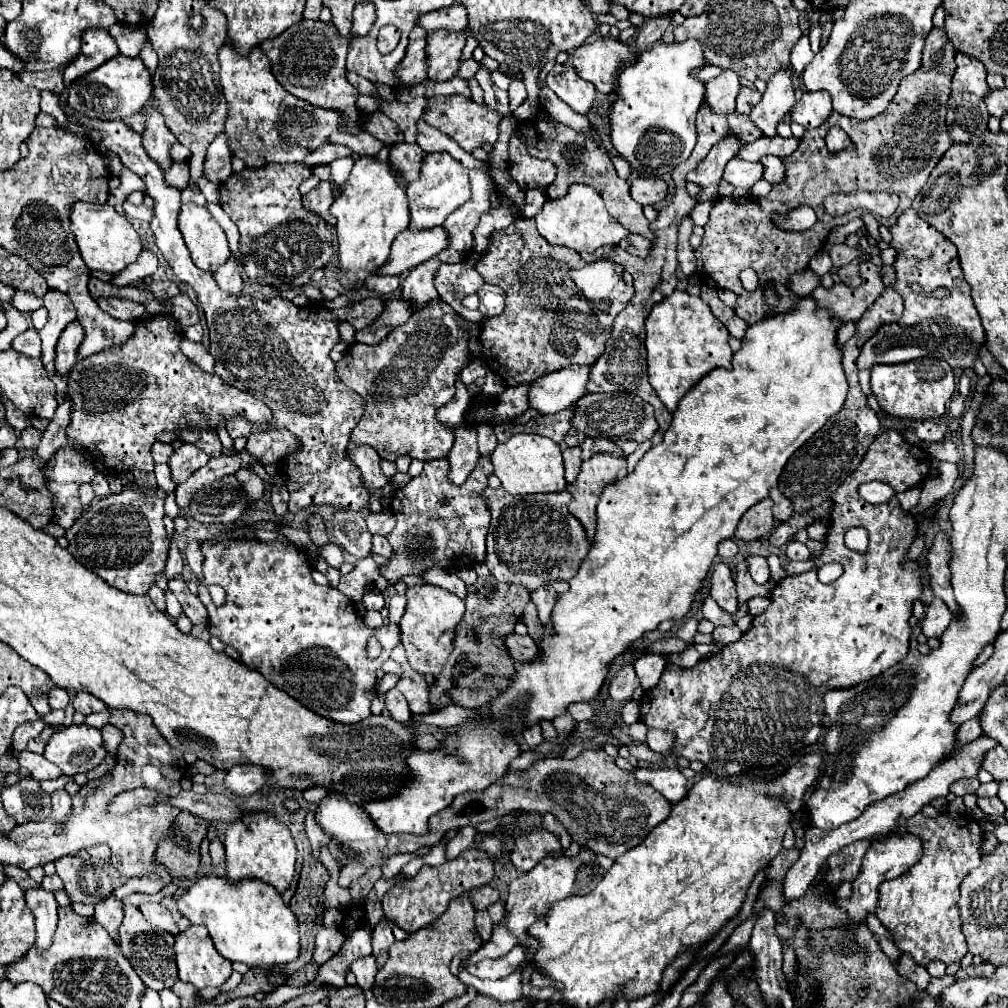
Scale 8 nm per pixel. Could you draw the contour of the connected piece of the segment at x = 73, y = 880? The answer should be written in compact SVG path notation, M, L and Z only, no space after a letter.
M60 858L54 862L56 874L64 882L64 890L68 892L72 902L84 902L84 904L96 904L108 894L112 894L112 882L106 870L94 870L94 868L82 868L78 866L80 860L68 860Z

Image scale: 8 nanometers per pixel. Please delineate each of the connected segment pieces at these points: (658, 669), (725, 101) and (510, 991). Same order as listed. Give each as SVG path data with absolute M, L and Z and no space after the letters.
M644 654L634 662L636 676L638 676L644 690L650 690L658 684L664 666L666 666L666 660L660 654Z
M724 70L718 78L706 84L706 100L716 114L730 114L736 110L736 96L740 92L740 80L736 72Z
M462 966L458 978L464 984L474 986L478 992L484 992L484 994L496 998L498 1002L514 1002L514 1000L520 1000L520 996L522 996L522 984L520 984L522 974L520 972L514 972L512 976L504 978L504 980L498 980L498 982L480 982L478 978L474 978L466 970L466 966Z

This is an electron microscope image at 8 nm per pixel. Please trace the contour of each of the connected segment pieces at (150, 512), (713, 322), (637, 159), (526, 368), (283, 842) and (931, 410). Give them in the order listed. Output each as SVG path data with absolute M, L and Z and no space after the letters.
M167 463L156 464L156 494L146 496L140 490L122 490L106 498L94 498L86 512L66 532L68 552L88 570L104 578L110 586L130 592L146 594L156 584L156 576L164 572L170 540L164 530L164 498L175 492L177 485L170 476Z
M674 290L662 302L654 304L646 318L646 362L648 378L662 404L674 412L684 394L710 370L730 368L732 350L728 346L728 330L712 314L700 296Z
M686 40L682 44L656 44L650 52L642 52L634 66L620 72L616 100L608 116L610 140L632 172L666 178L694 150L694 120L702 104L704 84L692 78L690 70L698 66L706 66L702 48L696 40Z
M516 218L516 222L512 222L508 228L492 232L488 250L474 266L484 282L500 286L506 294L504 312L484 320L480 332L480 358L504 380L506 386L532 384L532 380L568 366L592 366L604 352L604 346L612 334L614 318L626 308L634 294L634 288L622 280L624 268L620 264L610 260L588 264L578 252L570 248L550 246L536 232L536 222L526 218Z
M246 812L240 820L228 824L226 828L226 868L232 882L246 876L260 878L262 882L284 892L290 886L296 864L296 846L286 824L282 824L274 814L268 812Z
M918 358L904 364L892 364L892 366L874 366L870 376L870 388L880 404L880 408L899 419L909 420L936 420L944 418L946 414L946 402L956 390L954 382L954 370L944 360L936 358Z

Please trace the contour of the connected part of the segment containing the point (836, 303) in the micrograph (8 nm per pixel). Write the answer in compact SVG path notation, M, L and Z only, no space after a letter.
M862 262L860 276L862 286L856 290L838 282L832 290L824 290L822 286L818 286L812 290L810 296L816 300L818 308L828 310L836 320L840 320L840 324L858 320L884 290L884 284L880 280L880 268L872 262Z

